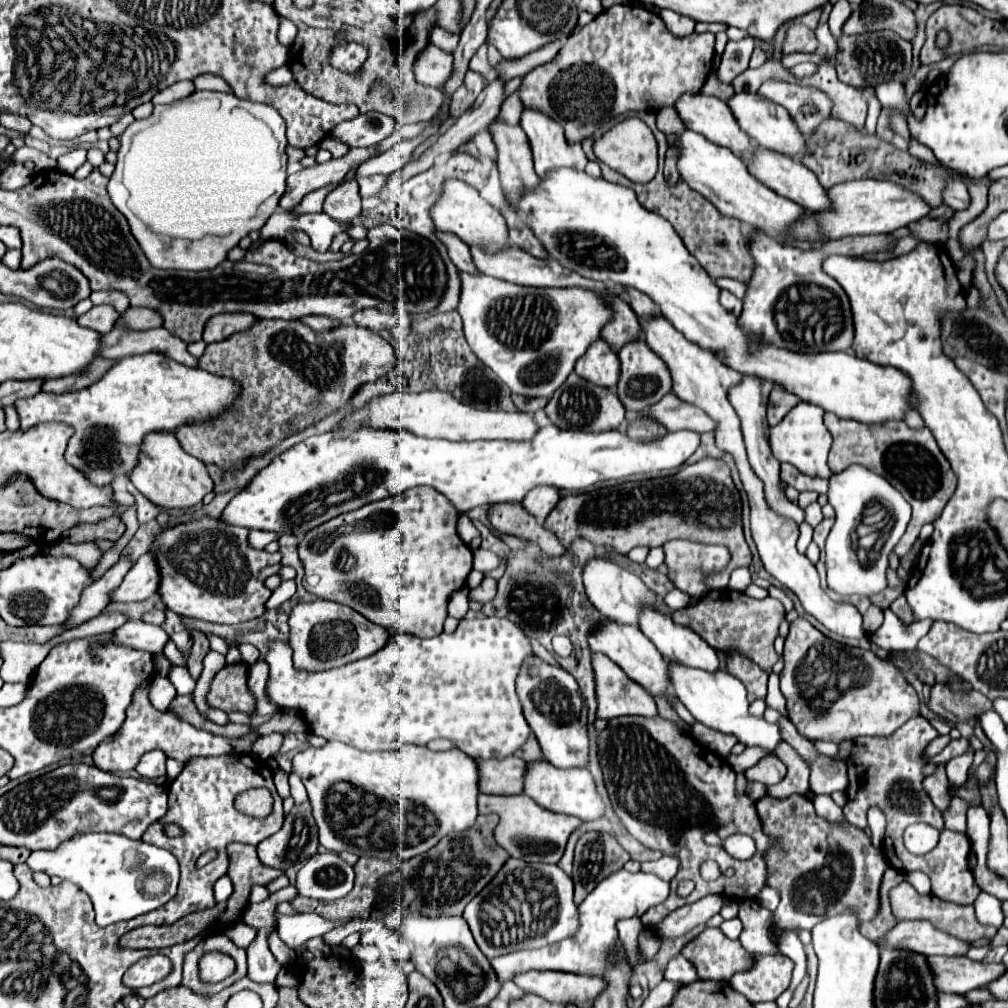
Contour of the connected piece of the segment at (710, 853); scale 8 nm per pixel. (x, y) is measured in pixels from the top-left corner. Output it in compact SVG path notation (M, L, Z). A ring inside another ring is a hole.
M615 717L609 721L609 727L599 733L597 743L613 809L627 831L649 849L659 849L665 855L681 857L679 873L671 881L671 895L663 905L651 907L641 917L643 930L639 934L639 945L648 962L661 945L653 934L653 925L657 925L677 907L693 903L711 893L735 901L755 899L759 891L767 887L769 869L765 855L777 845L777 839L763 833L753 799L747 795L737 795L737 775L729 763L717 753L709 751L705 745L697 743L691 735L679 731L671 721L661 717ZM707 831L715 831L719 837L747 833L757 843L757 855L751 861L737 861L727 855L723 847L707 845L703 839ZM707 859L713 859L721 869L721 875L715 881L705 881L701 877L701 863ZM729 867L735 869L733 877L725 877ZM683 879L695 883L695 891L689 897L677 895L677 885Z

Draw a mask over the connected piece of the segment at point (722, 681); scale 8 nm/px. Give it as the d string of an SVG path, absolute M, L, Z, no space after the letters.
M669 663L669 673L675 695L699 723L717 729L721 733L735 735L737 741L743 743L745 747L761 747L765 753L775 753L777 745L781 743L779 723L769 723L765 717L753 717L749 713L747 689L737 677L725 671L703 673L701 669L687 669L685 665L675 663Z

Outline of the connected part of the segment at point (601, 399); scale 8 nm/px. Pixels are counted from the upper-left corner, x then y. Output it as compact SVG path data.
M571 373L567 381L555 391L551 401L545 407L547 417L551 423L563 427L563 429L585 429L585 431L601 431L601 429L617 429L625 421L625 407L619 401L617 393L611 389L599 387L591 381L585 381L577 377L577 373Z

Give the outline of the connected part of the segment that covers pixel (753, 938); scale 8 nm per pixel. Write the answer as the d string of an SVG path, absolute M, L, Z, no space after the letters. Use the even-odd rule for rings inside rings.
M743 901L743 905L739 905L739 919L743 921L743 933L741 933L741 943L747 951L751 953L761 953L775 955L779 953L777 944L769 935L769 926L773 923L773 913L763 909L757 901Z

